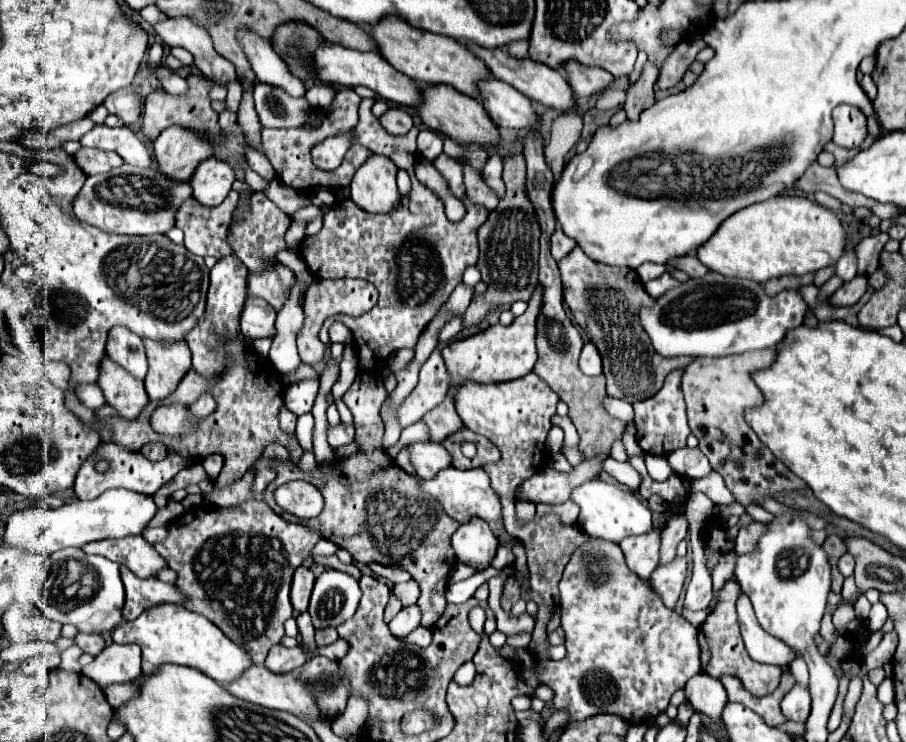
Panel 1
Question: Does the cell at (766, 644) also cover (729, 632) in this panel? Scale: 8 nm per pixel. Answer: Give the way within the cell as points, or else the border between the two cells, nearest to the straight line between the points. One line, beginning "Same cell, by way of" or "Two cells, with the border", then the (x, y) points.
Two cells, with the border (741, 589), (738, 592), (736, 610), (738, 626), (740, 627), (740, 634), (746, 650), (749, 652), (751, 659), (759, 663), (775, 665), (784, 669)

